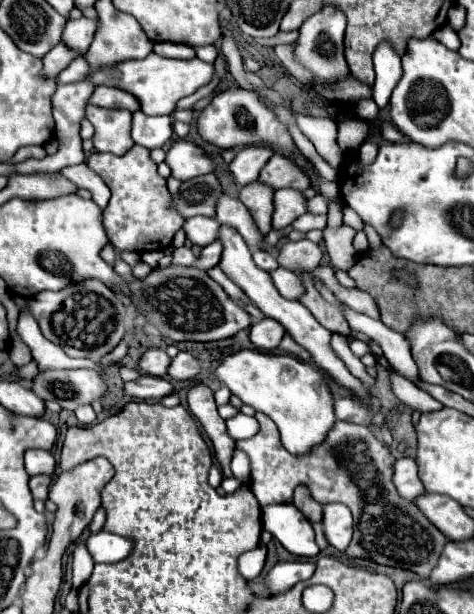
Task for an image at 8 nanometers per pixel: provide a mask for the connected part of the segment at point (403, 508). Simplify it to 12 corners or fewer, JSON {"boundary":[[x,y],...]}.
{"boundary":[[336,422],[290,456],[276,424],[238,440],[260,506],[316,502],[354,516],[350,558],[428,578],[448,540],[390,482],[396,458]]}

